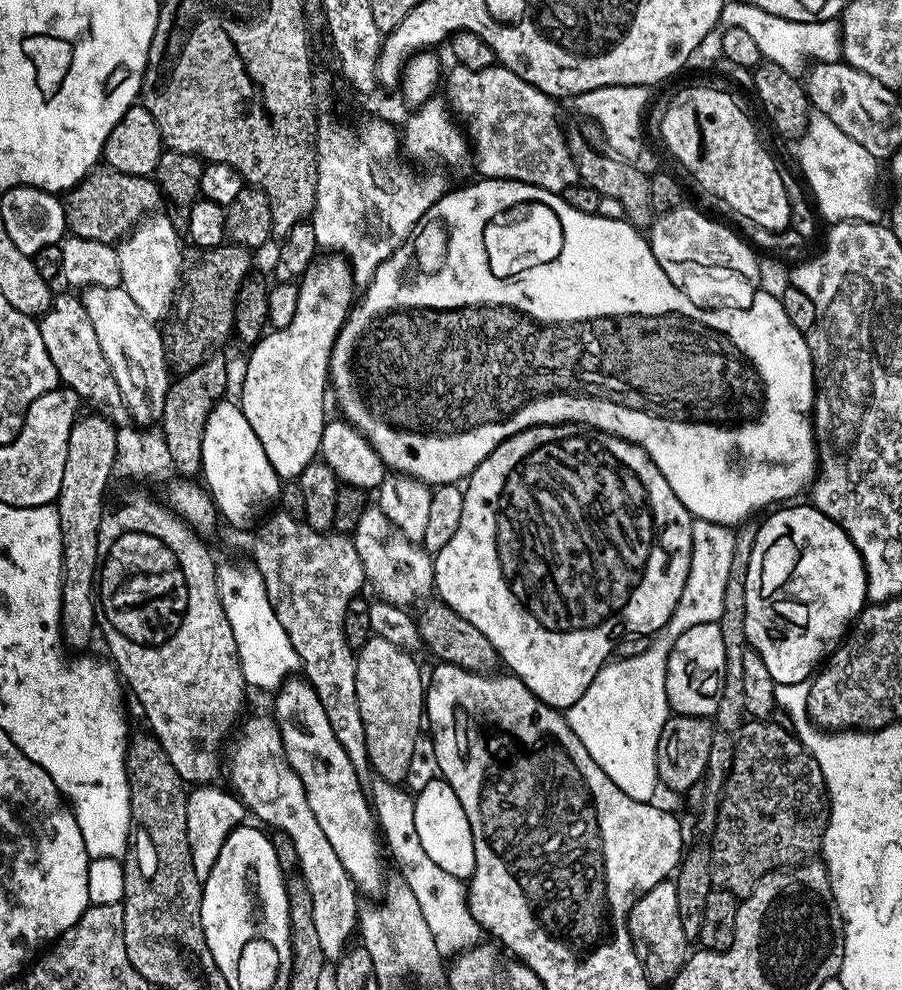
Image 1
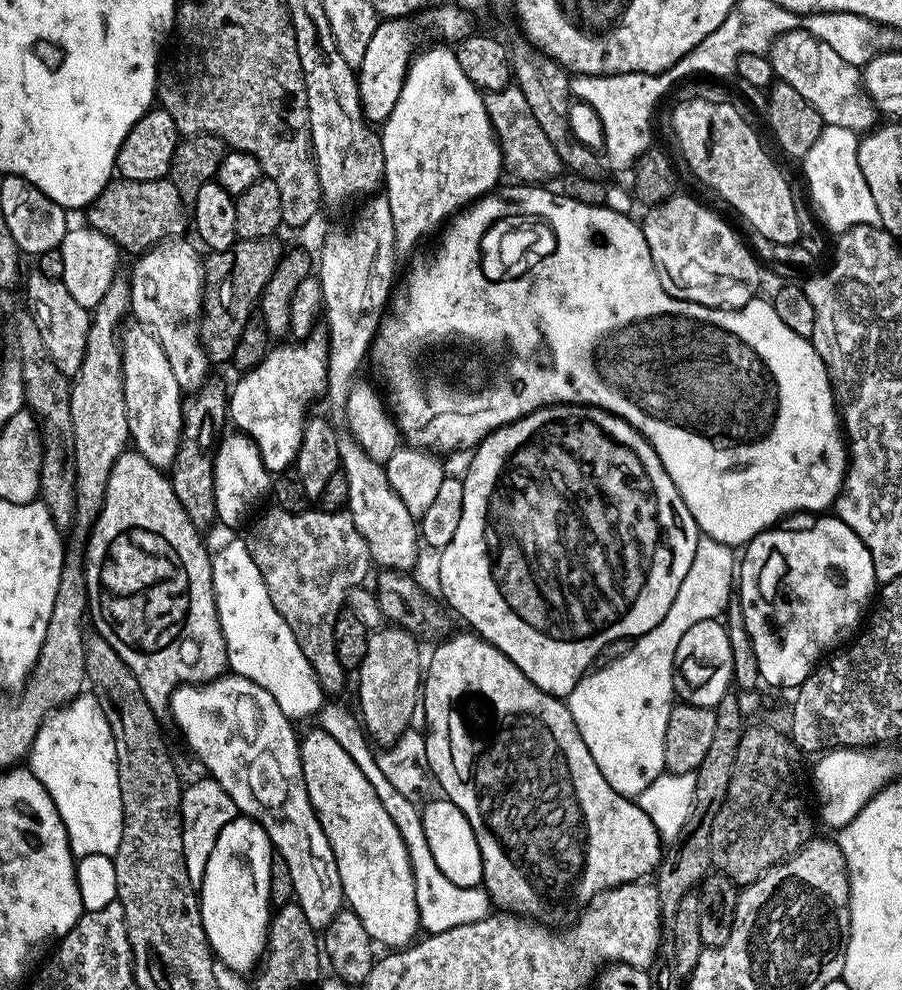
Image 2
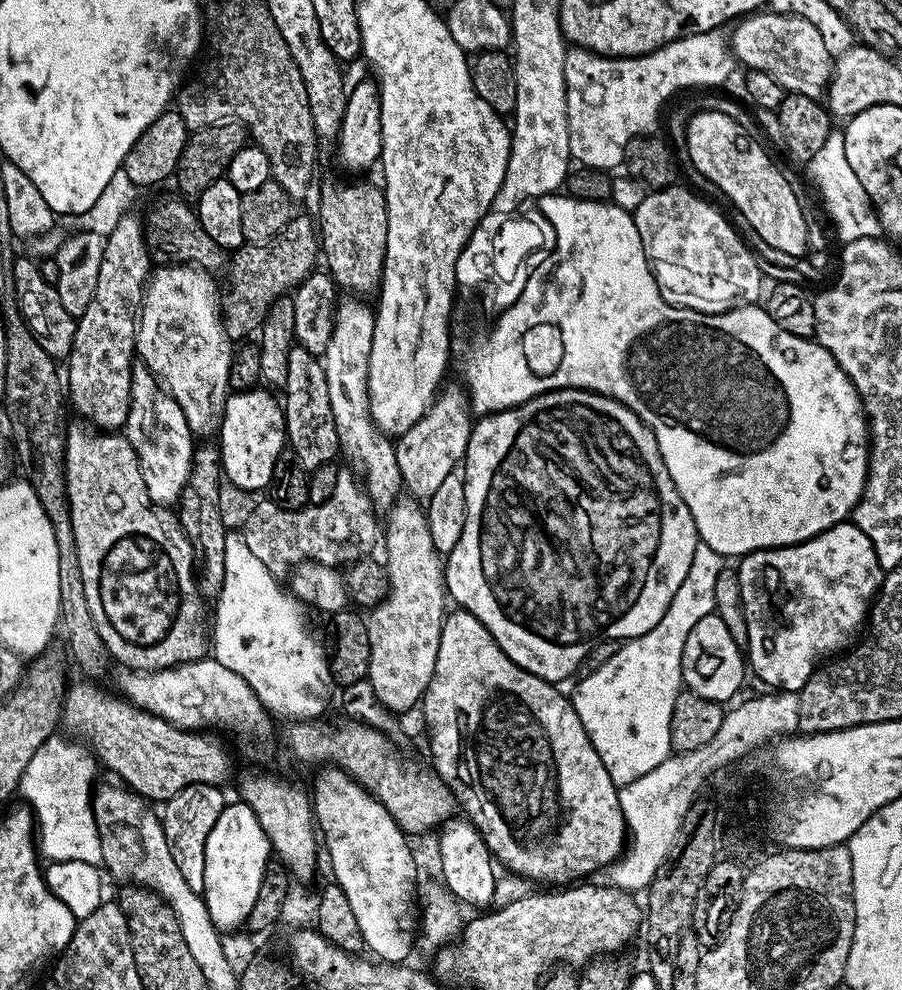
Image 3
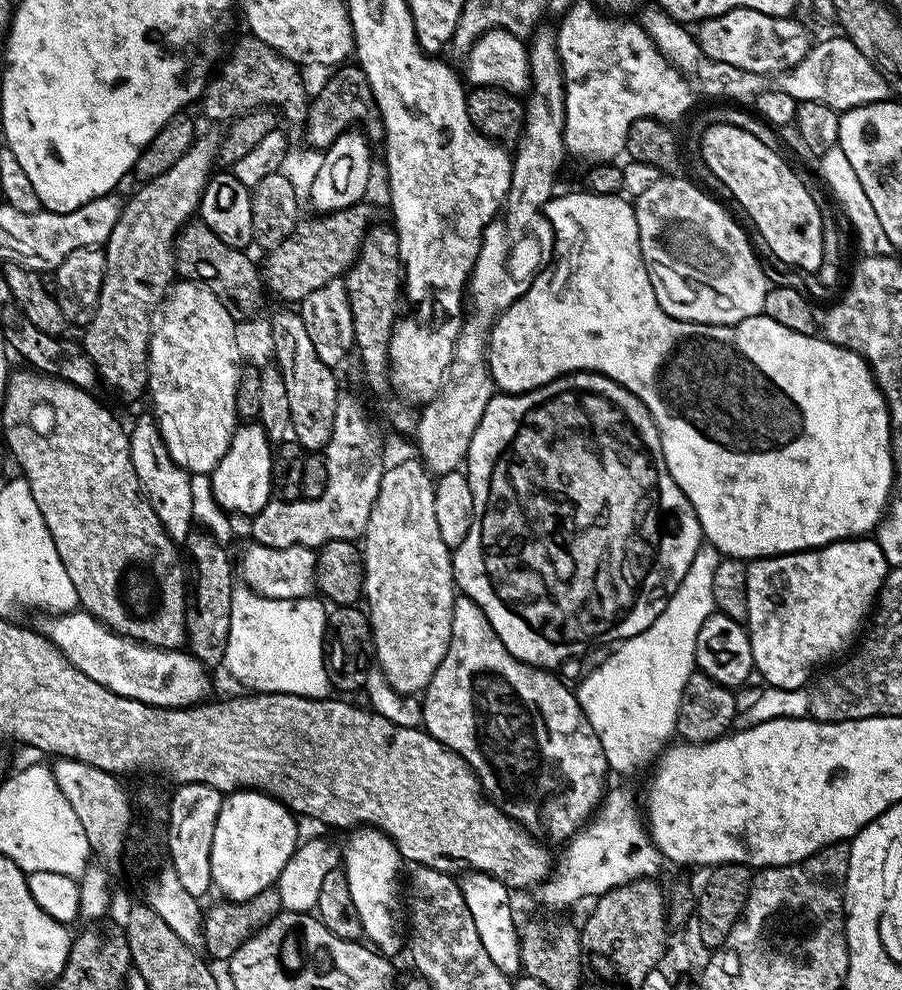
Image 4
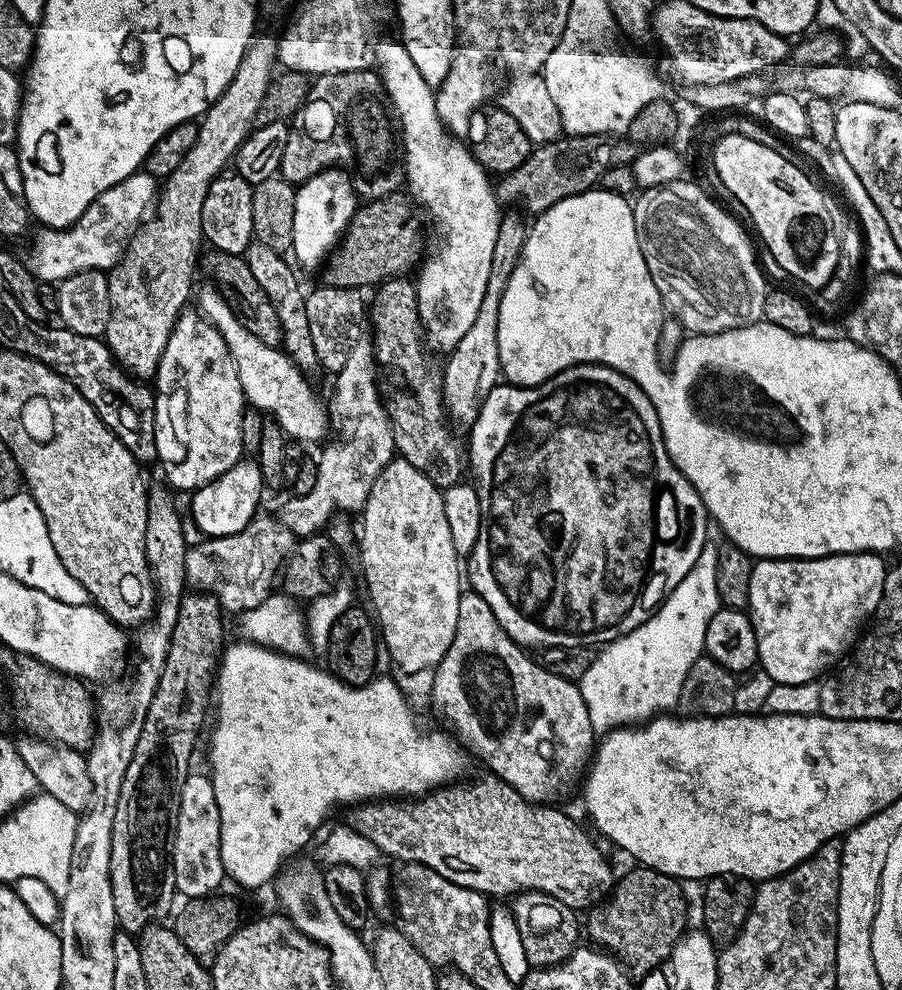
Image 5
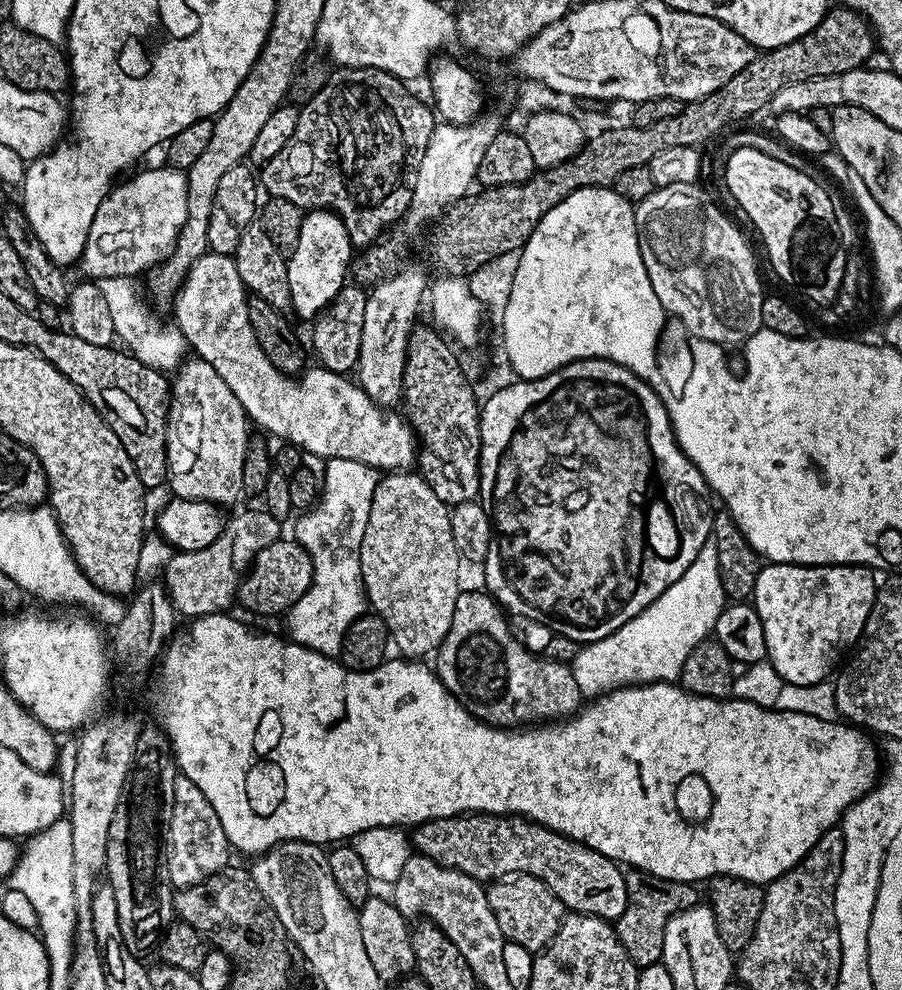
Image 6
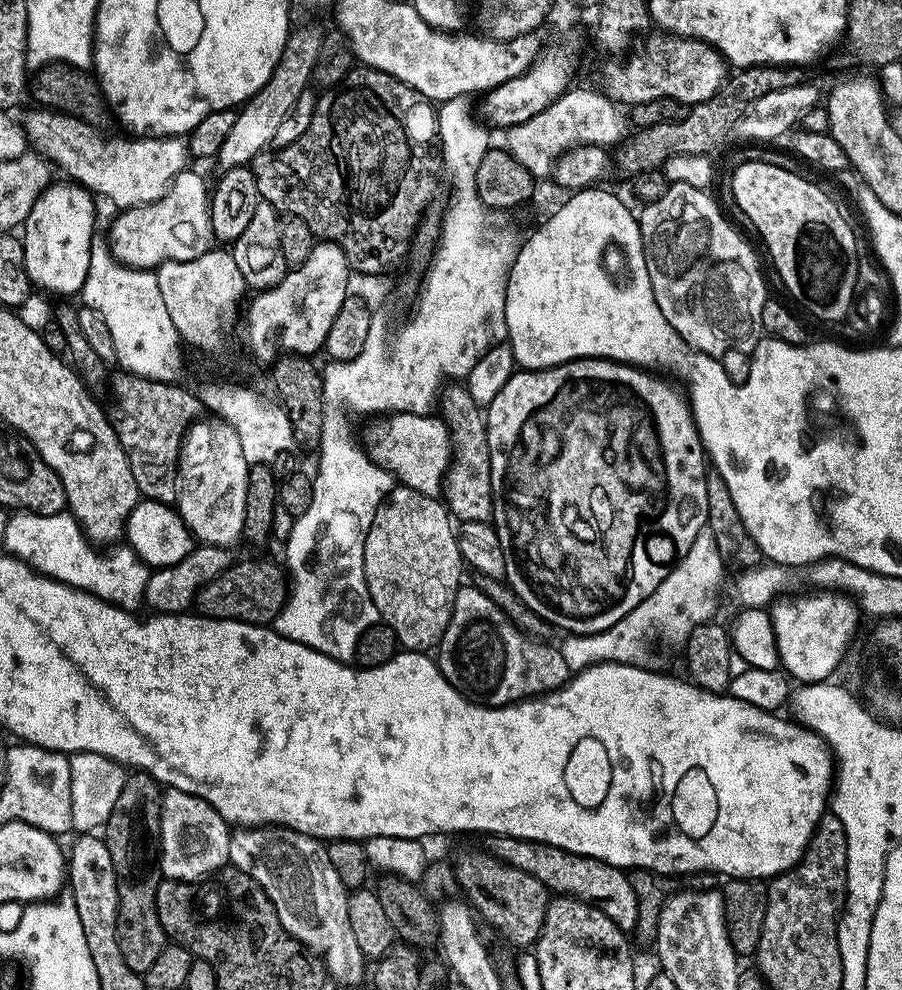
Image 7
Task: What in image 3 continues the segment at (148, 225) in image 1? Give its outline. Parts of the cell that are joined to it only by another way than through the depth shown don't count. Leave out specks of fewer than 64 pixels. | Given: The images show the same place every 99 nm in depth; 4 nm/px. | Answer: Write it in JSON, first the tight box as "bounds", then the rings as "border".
{"bounds":[136,264,234,438],"border":[[[190,264],[164,267],[168,268],[157,267],[149,275],[148,286],[144,290],[144,301],[140,304],[136,330],[136,354],[164,385],[174,402],[182,406],[182,414],[193,437],[210,438],[219,433],[220,420],[224,416],[224,403],[230,395],[228,379],[234,351],[234,342],[226,334],[224,318],[220,314],[221,293],[218,291],[218,284],[216,288],[212,281],[215,279],[211,272]]]}

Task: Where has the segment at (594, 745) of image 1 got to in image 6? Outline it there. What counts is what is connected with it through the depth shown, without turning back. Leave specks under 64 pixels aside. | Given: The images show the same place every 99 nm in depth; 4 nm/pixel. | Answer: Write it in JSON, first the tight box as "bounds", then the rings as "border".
{"bounds":[571,538,726,698],"border":[[[709,538],[704,541],[702,550],[690,562],[686,574],[678,578],[663,594],[646,610],[639,612],[630,622],[626,622],[614,634],[606,638],[596,640],[592,644],[583,645],[580,653],[572,659],[571,669],[574,674],[574,682],[578,682],[578,690],[581,697],[599,698],[606,692],[612,692],[616,688],[626,688],[637,684],[667,684],[680,679],[680,671],[690,658],[690,650],[698,646],[698,642],[709,639],[716,631],[716,623],[720,612],[726,607],[726,597],[722,590],[722,582],[718,574],[718,546],[715,539]]]}

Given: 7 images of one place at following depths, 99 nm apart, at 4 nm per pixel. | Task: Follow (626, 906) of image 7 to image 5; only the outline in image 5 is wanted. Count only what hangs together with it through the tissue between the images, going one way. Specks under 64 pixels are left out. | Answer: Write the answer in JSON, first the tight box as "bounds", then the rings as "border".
{"bounds":[346,775,614,910],"border":[[[485,775],[485,780],[476,780],[473,784],[464,785],[464,782],[456,782],[451,786],[437,788],[425,795],[423,798],[385,798],[379,802],[365,802],[355,805],[352,812],[346,817],[348,827],[353,828],[362,838],[370,838],[374,846],[385,857],[389,856],[392,860],[398,860],[401,865],[408,863],[421,863],[422,866],[428,866],[437,874],[442,874],[450,882],[457,883],[458,886],[468,887],[472,891],[478,891],[487,898],[494,896],[515,897],[521,892],[544,892],[547,896],[553,896],[558,902],[562,902],[566,907],[573,910],[591,910],[597,904],[607,900],[608,895],[614,887],[614,875],[612,868],[608,865],[608,860],[604,857],[604,852],[563,812],[563,807],[549,806],[546,804],[531,804],[518,790],[514,790],[505,780],[500,780],[497,776]]]}

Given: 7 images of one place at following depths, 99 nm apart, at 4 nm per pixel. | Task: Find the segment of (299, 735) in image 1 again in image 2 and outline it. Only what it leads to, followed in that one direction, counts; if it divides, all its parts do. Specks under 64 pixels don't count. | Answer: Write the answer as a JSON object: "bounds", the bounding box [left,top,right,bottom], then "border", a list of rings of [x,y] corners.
{"bounds":[300,730,421,950],"border":[[[319,730],[308,732],[305,736],[303,733],[300,740],[300,761],[312,809],[330,842],[330,850],[334,850],[347,907],[358,914],[358,918],[362,918],[366,934],[370,934],[377,945],[385,944],[385,949],[388,950],[408,947],[421,931],[420,915],[414,898],[414,874],[406,854],[406,844],[402,842],[402,834],[398,834],[398,826],[394,826],[394,818],[386,814],[382,802],[378,802],[378,794],[374,794],[370,782],[366,782],[366,774],[354,766],[354,758],[350,758],[350,754],[346,754],[346,750],[342,750],[342,746],[330,738],[330,734]]]}

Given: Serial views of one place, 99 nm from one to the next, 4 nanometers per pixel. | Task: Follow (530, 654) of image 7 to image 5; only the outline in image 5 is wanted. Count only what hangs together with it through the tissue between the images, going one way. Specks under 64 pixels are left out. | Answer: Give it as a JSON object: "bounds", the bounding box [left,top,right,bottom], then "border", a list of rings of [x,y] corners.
{"bounds":[432,590,598,806],"border":[[[471,590],[465,591],[458,602],[458,630],[454,630],[454,642],[450,642],[450,650],[446,650],[442,662],[436,665],[434,669],[436,677],[432,680],[432,700],[436,703],[437,710],[448,719],[449,726],[447,725],[447,727],[455,733],[461,745],[471,755],[473,752],[488,767],[487,771],[491,775],[497,776],[500,780],[505,780],[511,788],[518,790],[518,794],[522,794],[522,798],[526,798],[531,804],[556,806],[564,802],[560,800],[566,799],[575,788],[577,791],[578,785],[581,783],[594,755],[594,745],[597,743],[598,734],[592,729],[590,710],[586,710],[586,702],[580,693],[579,683],[566,678],[558,678],[558,674],[550,674],[548,668],[537,662],[533,657],[532,661],[527,655],[531,656],[521,645],[513,642],[510,634],[506,634],[506,630],[502,630],[498,618],[494,618],[494,610],[490,610],[490,606],[486,606],[486,598],[482,598],[477,592]]]}

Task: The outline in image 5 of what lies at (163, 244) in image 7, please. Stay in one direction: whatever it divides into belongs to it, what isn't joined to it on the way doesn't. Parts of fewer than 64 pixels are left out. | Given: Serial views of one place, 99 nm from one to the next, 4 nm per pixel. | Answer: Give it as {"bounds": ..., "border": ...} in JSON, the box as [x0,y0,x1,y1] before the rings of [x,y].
{"bounds":[26,170,157,282],"border":[[[143,170],[130,174],[122,182],[110,186],[110,190],[98,194],[98,198],[94,198],[94,202],[90,202],[90,206],[82,214],[82,218],[75,220],[70,227],[41,227],[40,233],[32,240],[32,249],[29,250],[28,256],[26,255],[28,268],[37,281],[53,282],[65,280],[86,270],[98,270],[99,272],[110,270],[124,256],[125,250],[128,249],[128,241],[132,239],[137,228],[145,223],[146,217],[153,211],[157,199],[157,177]]]}

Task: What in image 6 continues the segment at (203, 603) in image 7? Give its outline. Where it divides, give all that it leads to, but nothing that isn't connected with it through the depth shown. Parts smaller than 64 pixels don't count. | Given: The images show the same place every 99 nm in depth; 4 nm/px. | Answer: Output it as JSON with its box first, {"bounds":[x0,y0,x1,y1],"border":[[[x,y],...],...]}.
{"bounds":[238,538,312,616],"border":[[[281,538],[252,558],[246,575],[240,581],[238,600],[260,616],[276,616],[279,612],[281,615],[294,607],[311,585],[312,559],[307,550],[294,538]]]}

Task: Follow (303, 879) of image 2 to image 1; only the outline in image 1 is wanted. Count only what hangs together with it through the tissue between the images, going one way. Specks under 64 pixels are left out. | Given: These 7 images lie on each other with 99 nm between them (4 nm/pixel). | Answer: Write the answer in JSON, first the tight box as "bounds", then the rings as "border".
{"bounds":[228,715,358,962],"border":[[[268,715],[252,716],[246,720],[239,725],[240,737],[233,742],[232,753],[228,756],[232,763],[231,791],[240,797],[251,815],[253,812],[261,820],[261,825],[269,824],[264,826],[276,832],[285,832],[294,842],[298,872],[303,876],[310,890],[310,899],[314,902],[314,926],[318,942],[322,942],[322,954],[325,961],[335,962],[349,947],[351,940],[348,939],[351,936],[353,939],[358,932],[356,883],[350,874],[346,874],[346,866],[338,862],[334,846],[326,842],[326,834],[322,834],[322,826],[318,826],[318,818],[314,818],[314,810],[310,810],[306,790],[296,771],[288,764],[275,719]]]}

